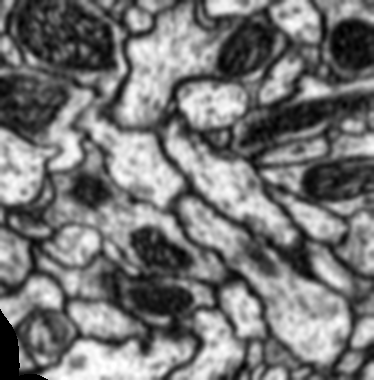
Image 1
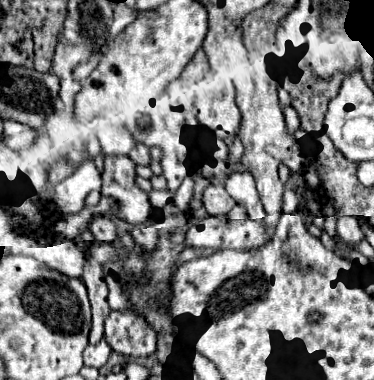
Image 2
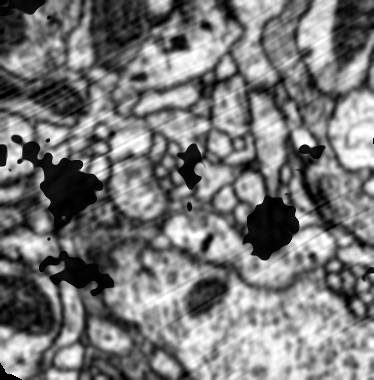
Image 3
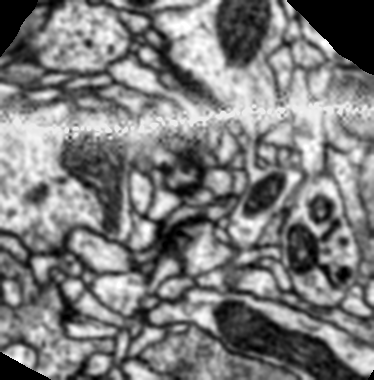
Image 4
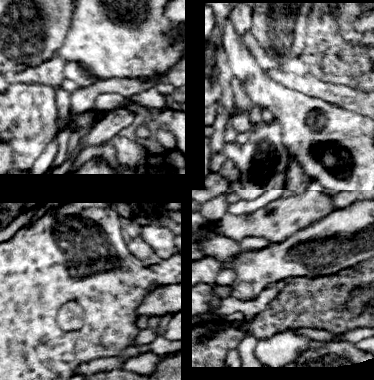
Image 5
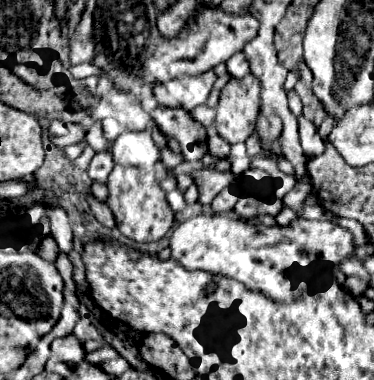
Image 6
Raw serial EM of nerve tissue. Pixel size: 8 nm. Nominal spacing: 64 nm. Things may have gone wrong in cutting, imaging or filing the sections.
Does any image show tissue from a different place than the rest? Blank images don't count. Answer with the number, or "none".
1

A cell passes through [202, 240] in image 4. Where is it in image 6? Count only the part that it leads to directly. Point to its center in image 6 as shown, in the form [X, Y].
[239, 105]

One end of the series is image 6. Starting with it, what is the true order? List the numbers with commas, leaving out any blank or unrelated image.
6, 3, 2, 5, 4

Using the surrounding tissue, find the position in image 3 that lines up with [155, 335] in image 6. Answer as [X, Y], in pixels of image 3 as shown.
[156, 346]

